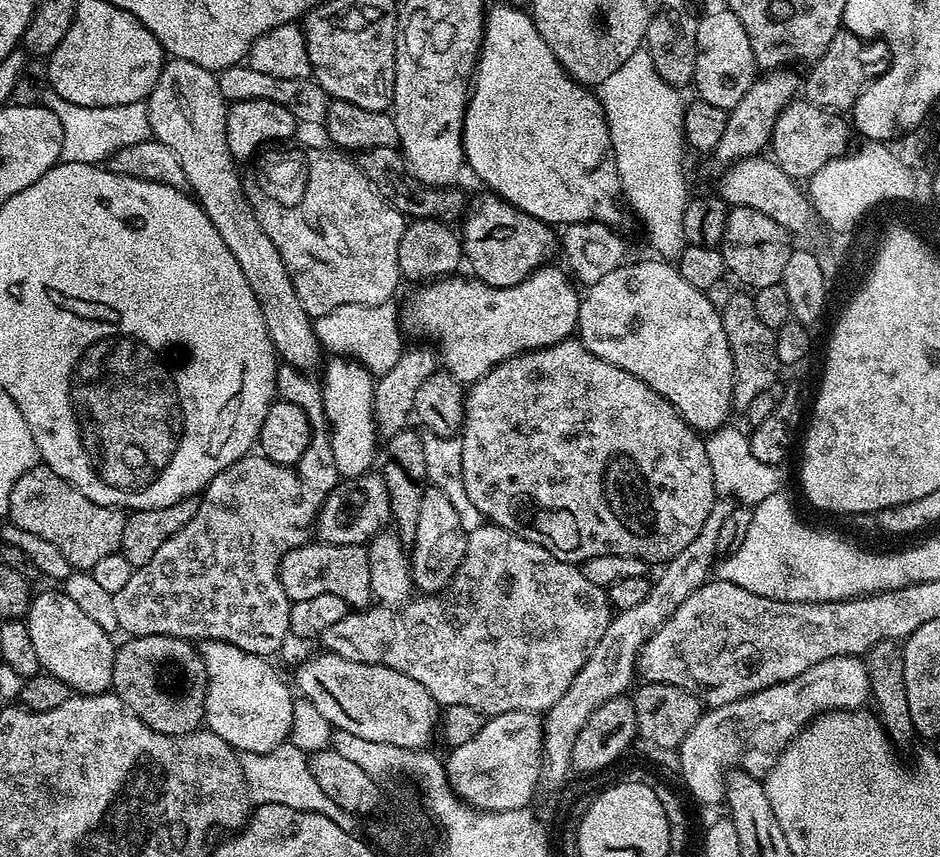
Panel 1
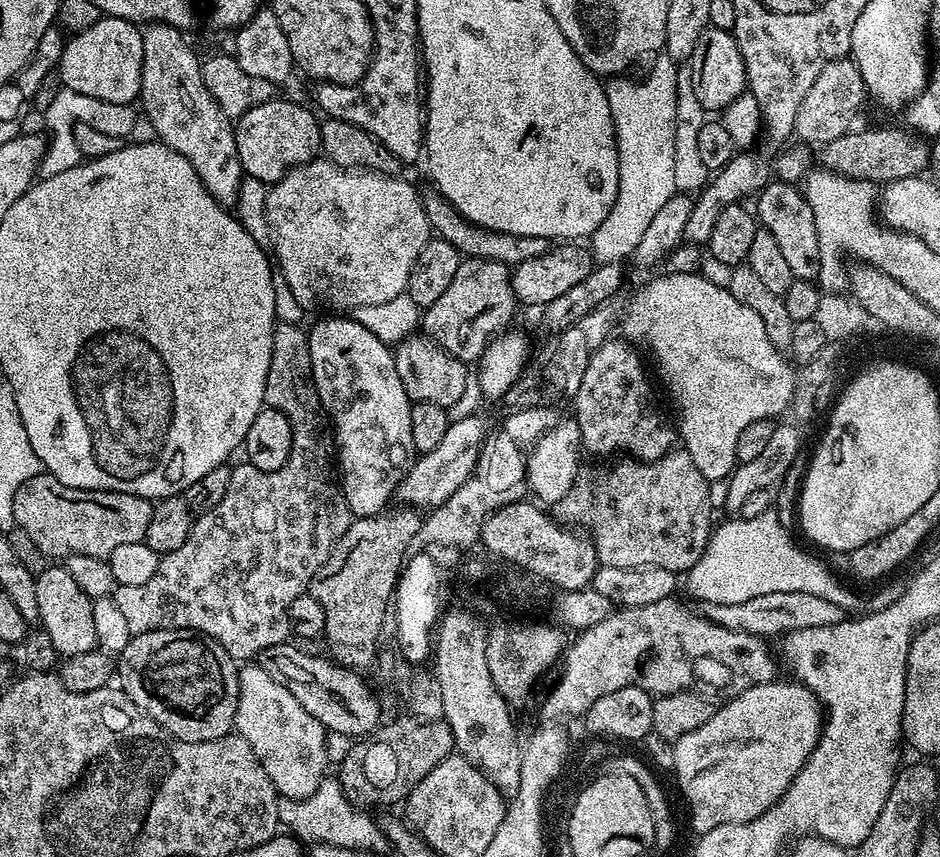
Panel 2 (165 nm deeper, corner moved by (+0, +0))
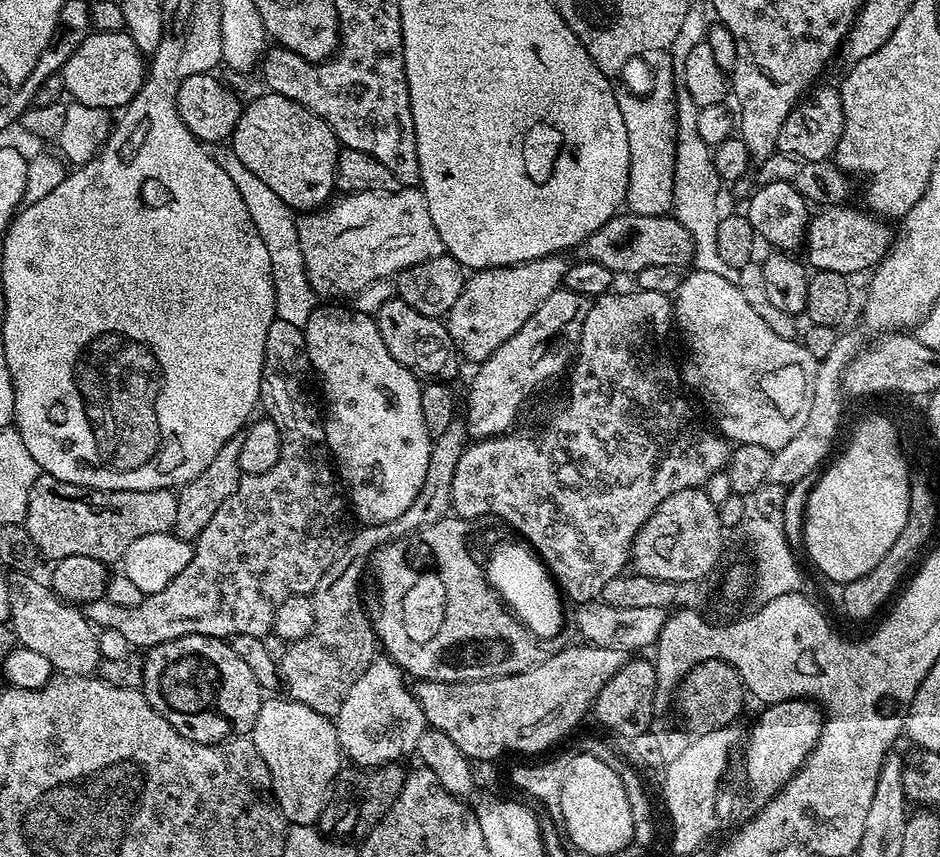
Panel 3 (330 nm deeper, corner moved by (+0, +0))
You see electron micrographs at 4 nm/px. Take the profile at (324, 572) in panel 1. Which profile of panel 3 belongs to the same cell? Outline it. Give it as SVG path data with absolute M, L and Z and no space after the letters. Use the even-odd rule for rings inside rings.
M463 419L450 422L446 434L432 441L430 466L426 466L426 478L418 498L406 506L406 514L400 514L385 524L369 524L361 527L361 532L353 531L339 558L318 578L318 586L310 593L314 606L314 626L306 638L293 640L287 645L284 657L278 661L278 680L286 691L287 699L296 700L302 706L310 706L318 714L335 718L350 694L350 686L366 670L370 661L377 659L378 632L372 629L372 620L360 601L360 579L364 576L364 567L368 559L383 544L391 540L400 540L411 532L419 533L431 524L449 515L452 507L452 483L458 458L462 458L468 447L470 437L468 425Z

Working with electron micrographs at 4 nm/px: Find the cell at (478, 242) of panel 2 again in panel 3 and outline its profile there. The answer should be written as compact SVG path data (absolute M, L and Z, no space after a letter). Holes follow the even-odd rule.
M617 214L611 216L594 234L590 234L578 245L580 260L598 262L614 274L629 272L635 274L646 270L646 266L670 266L677 270L683 264L693 263L691 234L675 215L637 216L635 214Z

